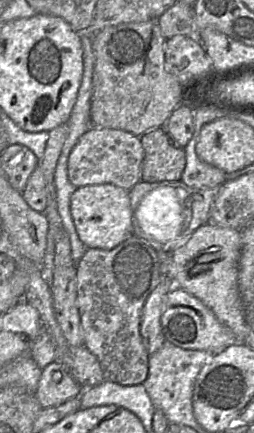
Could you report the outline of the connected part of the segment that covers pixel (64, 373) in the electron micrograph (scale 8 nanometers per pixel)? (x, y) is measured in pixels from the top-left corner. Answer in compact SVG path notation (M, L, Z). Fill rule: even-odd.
M58 361L42 369L35 396L42 408L60 405L82 394L83 386Z

